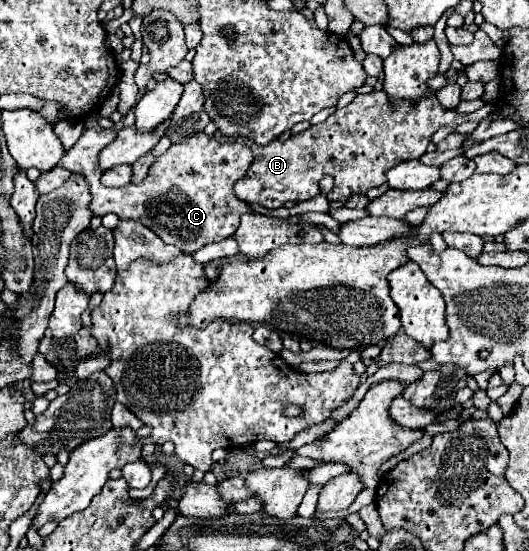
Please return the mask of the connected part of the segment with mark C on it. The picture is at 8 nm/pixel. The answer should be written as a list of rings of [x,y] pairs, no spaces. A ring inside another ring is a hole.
[[[87,128],[81,134],[81,138],[77,140],[77,144],[71,150],[67,150],[65,156],[61,158],[63,168],[67,168],[71,172],[79,172],[87,178],[87,182],[91,186],[91,194],[93,194],[91,210],[95,216],[105,216],[107,212],[113,212],[121,220],[137,220],[137,222],[145,224],[147,228],[151,228],[157,236],[161,236],[161,240],[165,244],[173,244],[173,246],[181,248],[181,252],[193,254],[199,248],[203,248],[205,244],[219,242],[219,240],[233,236],[235,230],[239,228],[241,214],[251,212],[251,208],[243,200],[239,200],[233,192],[235,182],[239,178],[243,178],[247,174],[249,166],[253,164],[253,152],[247,144],[243,144],[243,142],[221,144],[215,140],[215,136],[207,136],[205,132],[195,132],[183,142],[173,142],[171,148],[155,160],[155,164],[149,168],[147,178],[141,180],[139,184],[127,184],[125,188],[105,188],[99,182],[97,156],[101,154],[101,148],[105,148],[105,144],[113,142],[113,136],[117,136],[117,132],[113,128],[105,128],[105,130]]]

